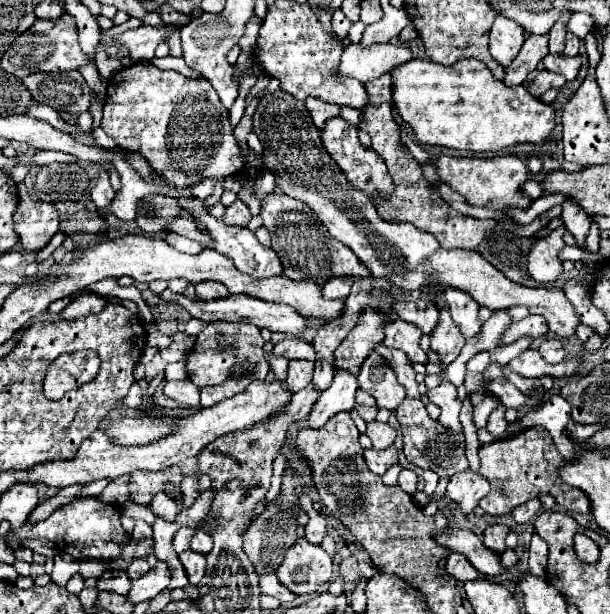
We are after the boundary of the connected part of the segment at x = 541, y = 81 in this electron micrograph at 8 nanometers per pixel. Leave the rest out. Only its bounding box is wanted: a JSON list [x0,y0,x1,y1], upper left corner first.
[529,70,565,96]

